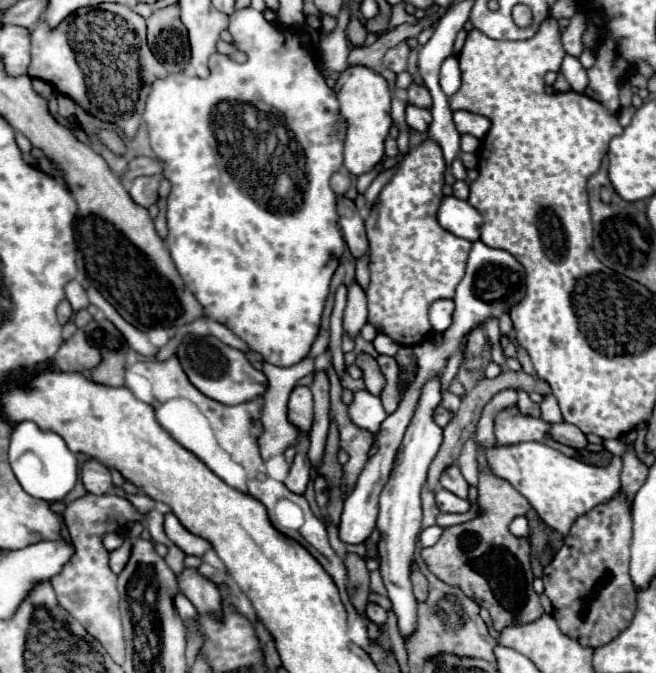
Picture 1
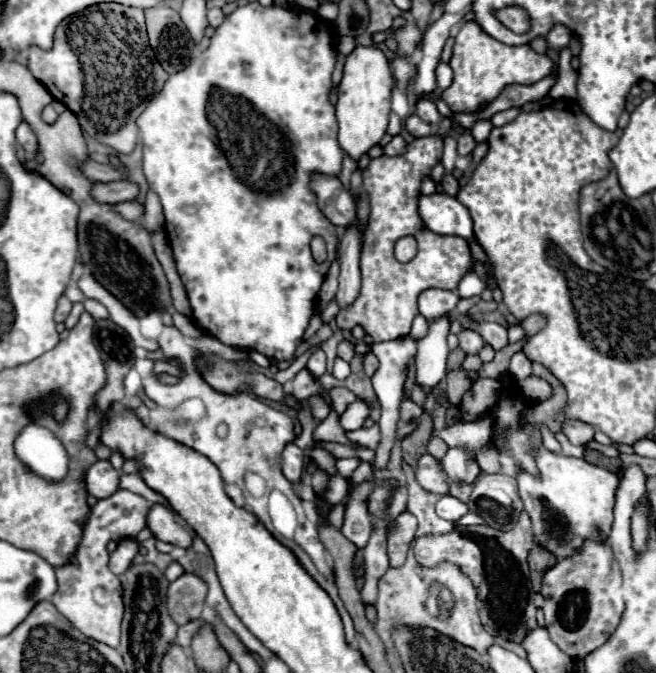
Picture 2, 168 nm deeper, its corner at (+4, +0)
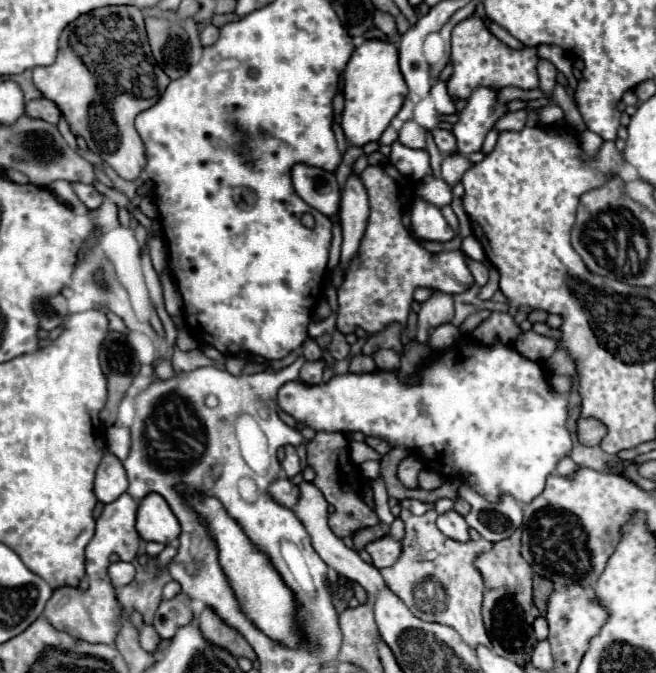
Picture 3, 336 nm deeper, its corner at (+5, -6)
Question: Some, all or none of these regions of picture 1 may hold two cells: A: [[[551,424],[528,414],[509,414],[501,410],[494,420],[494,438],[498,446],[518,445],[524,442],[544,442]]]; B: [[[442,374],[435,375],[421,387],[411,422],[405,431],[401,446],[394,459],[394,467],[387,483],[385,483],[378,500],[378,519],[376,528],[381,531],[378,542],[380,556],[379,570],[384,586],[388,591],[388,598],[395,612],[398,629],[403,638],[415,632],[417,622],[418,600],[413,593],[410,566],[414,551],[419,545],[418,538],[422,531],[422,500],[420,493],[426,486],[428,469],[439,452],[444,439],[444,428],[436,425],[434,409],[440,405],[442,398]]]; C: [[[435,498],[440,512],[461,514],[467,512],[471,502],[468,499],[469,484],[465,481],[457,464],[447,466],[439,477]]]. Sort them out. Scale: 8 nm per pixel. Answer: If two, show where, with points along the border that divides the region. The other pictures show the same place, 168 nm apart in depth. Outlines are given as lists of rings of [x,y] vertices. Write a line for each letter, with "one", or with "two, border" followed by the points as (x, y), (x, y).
A: one
B: one
C: two, border (439, 487), (446, 488), (458, 496), (467, 498)

